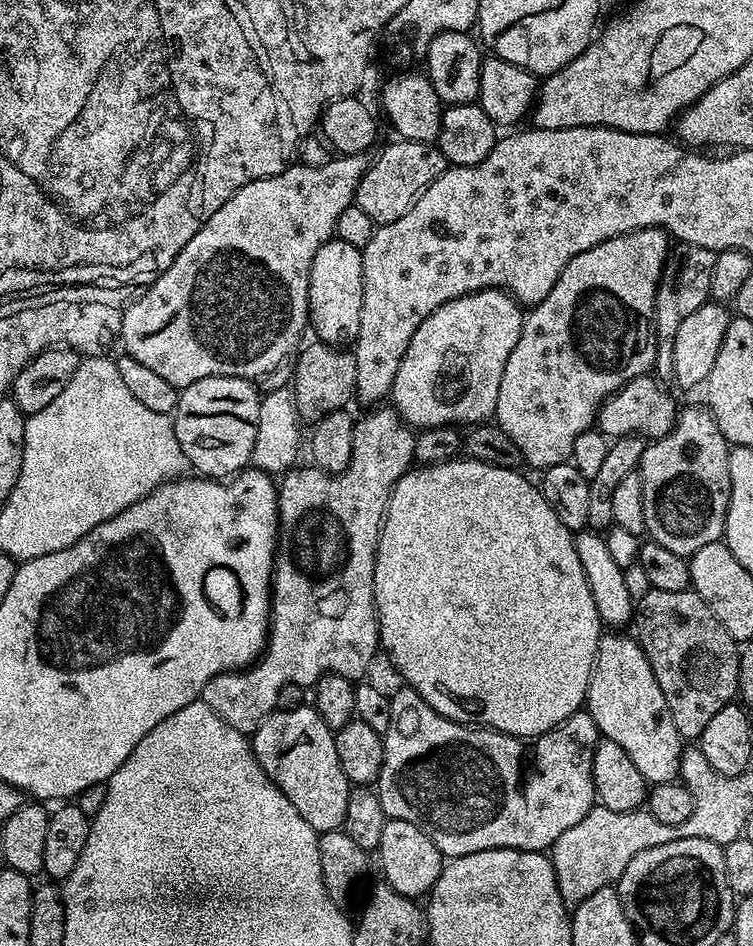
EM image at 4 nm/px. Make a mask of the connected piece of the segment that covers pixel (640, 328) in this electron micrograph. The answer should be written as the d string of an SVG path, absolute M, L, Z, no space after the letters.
M640 228L637 232L628 232L625 236L610 238L606 242L570 258L566 270L562 270L558 282L554 282L554 290L550 290L550 294L546 294L546 298L542 298L542 302L535 305L525 315L518 346L514 346L510 358L506 358L506 370L502 370L502 387L498 389L498 406L494 417L498 427L506 434L510 434L514 446L518 446L521 461L525 465L529 464L532 468L543 470L555 464L565 463L574 450L574 438L578 438L578 434L589 431L597 423L601 404L634 378L649 375L653 371L656 362L654 302L660 275L664 269L664 263L668 260L669 251L670 237L663 228Z

